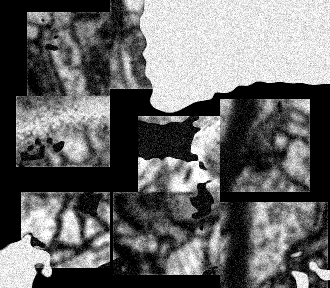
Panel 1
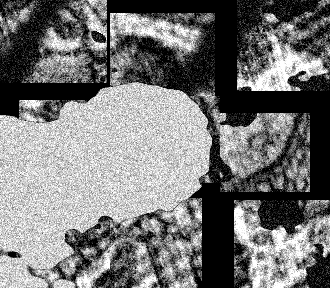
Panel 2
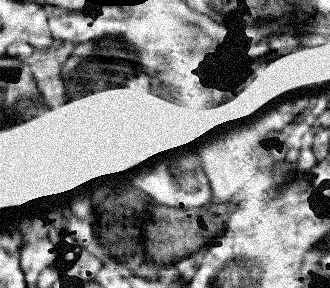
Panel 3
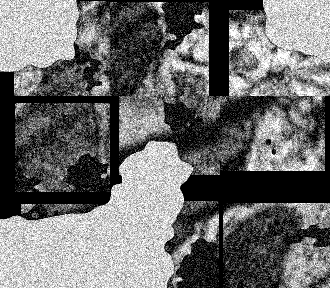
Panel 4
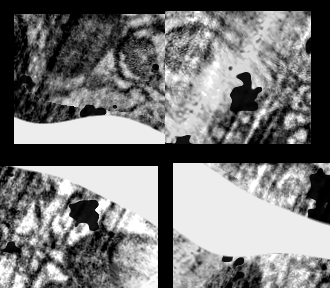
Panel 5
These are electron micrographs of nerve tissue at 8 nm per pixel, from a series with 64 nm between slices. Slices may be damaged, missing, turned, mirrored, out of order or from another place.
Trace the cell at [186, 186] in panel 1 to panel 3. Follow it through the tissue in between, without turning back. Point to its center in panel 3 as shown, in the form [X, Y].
[181, 185]

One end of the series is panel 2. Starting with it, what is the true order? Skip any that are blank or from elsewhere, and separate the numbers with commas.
2, 3, 5, 1, 4

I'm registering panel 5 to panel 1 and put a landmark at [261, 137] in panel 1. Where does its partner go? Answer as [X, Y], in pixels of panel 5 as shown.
[270, 120]

